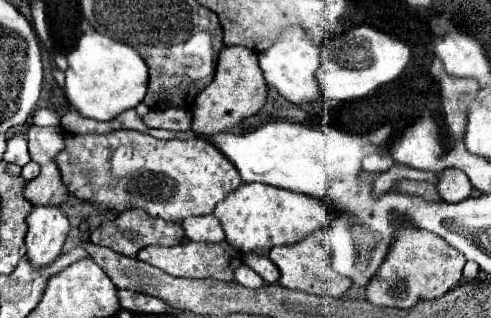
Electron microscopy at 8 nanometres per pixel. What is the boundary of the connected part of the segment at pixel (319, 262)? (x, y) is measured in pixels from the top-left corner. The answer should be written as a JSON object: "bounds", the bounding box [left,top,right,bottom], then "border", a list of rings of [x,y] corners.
{"bounds":[268,230,352,296],"border":[[[314,230],[304,240],[288,246],[274,246],[268,252],[268,258],[278,266],[280,270],[280,284],[290,290],[302,290],[318,296],[342,296],[352,282],[340,274],[336,274],[330,266],[330,250],[326,250],[326,230]]]}

